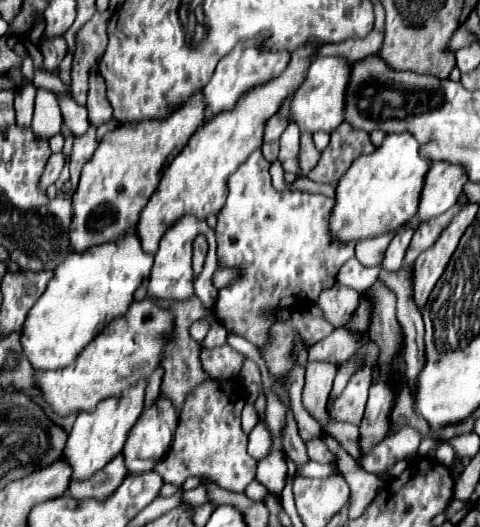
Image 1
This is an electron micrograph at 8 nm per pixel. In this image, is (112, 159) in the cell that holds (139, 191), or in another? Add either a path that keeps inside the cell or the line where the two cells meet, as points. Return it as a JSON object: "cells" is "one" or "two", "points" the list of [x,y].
{"cells":"one","points":[[132,169]]}

